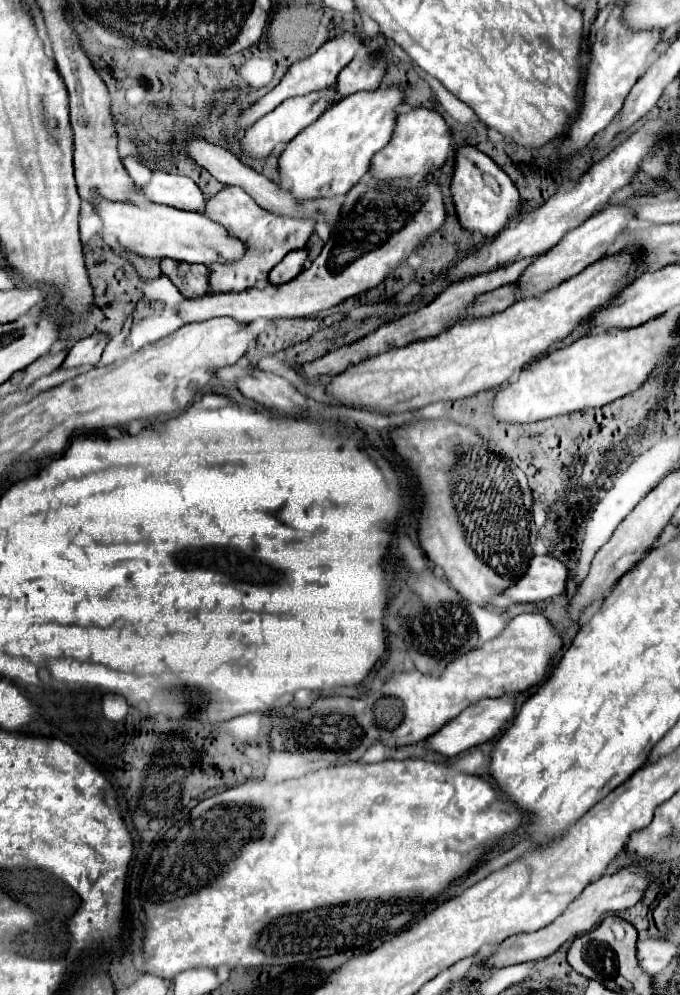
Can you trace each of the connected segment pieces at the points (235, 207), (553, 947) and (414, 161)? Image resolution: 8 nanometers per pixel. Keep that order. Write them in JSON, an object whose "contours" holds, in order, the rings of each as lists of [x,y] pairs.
{"contours":[[[[224,186],[214,198],[208,200],[208,206],[206,206],[206,216],[210,220],[216,220],[218,224],[222,224],[224,228],[232,230],[236,238],[244,240],[248,244],[248,254],[246,254],[246,262],[238,260],[238,262],[232,262],[232,264],[212,264],[210,266],[210,276],[212,276],[212,288],[216,288],[216,292],[242,292],[242,290],[248,290],[248,288],[266,288],[258,287],[256,284],[260,280],[264,280],[268,276],[268,272],[292,250],[298,250],[298,248],[306,248],[308,244],[308,238],[312,236],[314,232],[314,226],[316,222],[312,218],[294,218],[294,216],[278,216],[274,212],[268,212],[264,208],[260,208],[244,190],[236,188],[236,186]]],[[[634,864],[634,866],[626,866],[620,868],[616,874],[612,876],[602,876],[600,880],[592,882],[578,900],[572,902],[572,908],[568,908],[562,916],[558,916],[552,924],[548,924],[546,928],[540,928],[536,932],[530,934],[518,934],[518,936],[510,936],[508,940],[504,940],[498,950],[494,952],[494,956],[486,962],[488,968],[504,968],[504,966],[512,966],[512,964],[520,964],[520,962],[532,962],[532,960],[542,960],[550,954],[554,954],[564,942],[574,940],[576,936],[590,932],[592,928],[596,928],[606,916],[612,916],[616,912],[628,910],[632,906],[636,906],[642,898],[644,892],[648,888],[648,884],[652,882],[654,874],[648,872],[648,868],[644,864]]],[[[412,108],[406,114],[400,114],[396,120],[396,136],[392,144],[372,160],[372,174],[380,180],[392,180],[392,176],[414,176],[440,168],[452,152],[452,132],[444,122],[442,114],[430,108]]]]}

